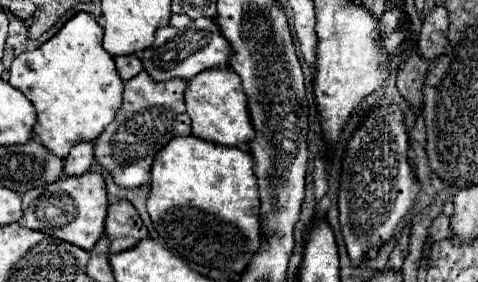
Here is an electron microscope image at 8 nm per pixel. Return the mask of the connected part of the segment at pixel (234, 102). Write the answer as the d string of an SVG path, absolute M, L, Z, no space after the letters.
M211 69L211 73L199 73L193 77L185 91L187 115L191 117L193 135L219 145L235 147L237 143L251 143L255 137L255 127L247 107L247 95L241 85L241 77L233 69Z

